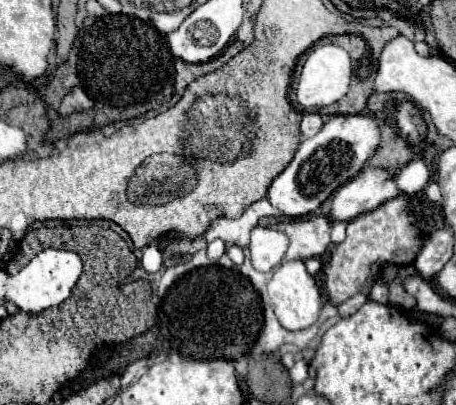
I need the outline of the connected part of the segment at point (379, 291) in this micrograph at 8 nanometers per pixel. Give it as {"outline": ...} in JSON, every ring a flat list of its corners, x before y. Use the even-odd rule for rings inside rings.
{"outline":[[376,282,372,286,372,290,370,290,370,298,376,300,376,302,380,302,380,304,386,304,388,302,388,284]]}

